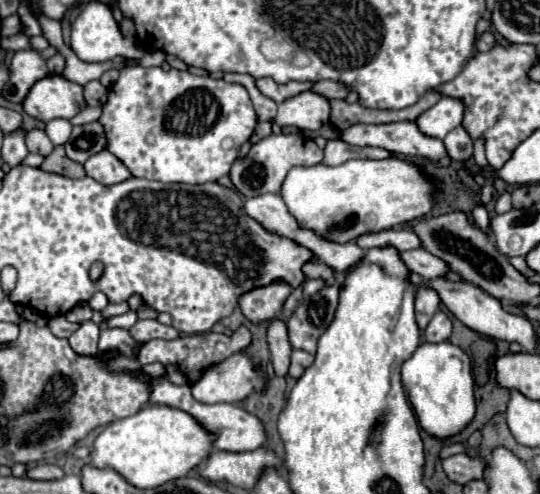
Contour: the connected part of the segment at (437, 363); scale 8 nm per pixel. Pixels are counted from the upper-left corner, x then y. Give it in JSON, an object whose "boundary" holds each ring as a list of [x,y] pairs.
{"boundary":[[[422,342],[414,350],[414,354],[402,364],[402,384],[408,392],[420,426],[436,438],[458,434],[474,418],[476,400],[470,358],[452,342]]]}

